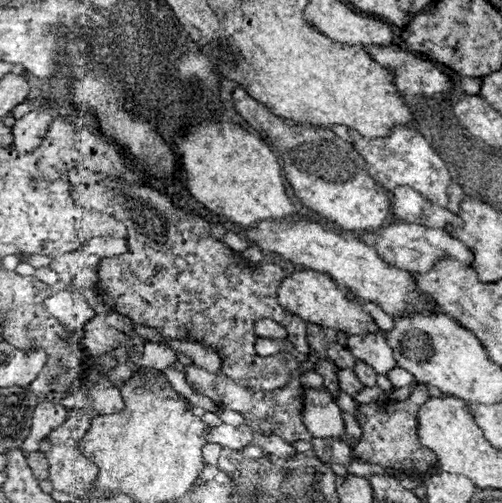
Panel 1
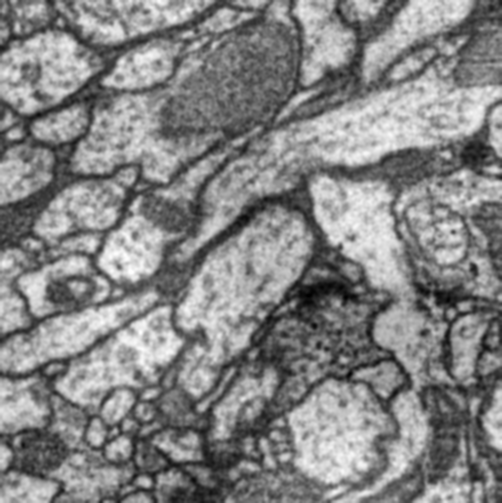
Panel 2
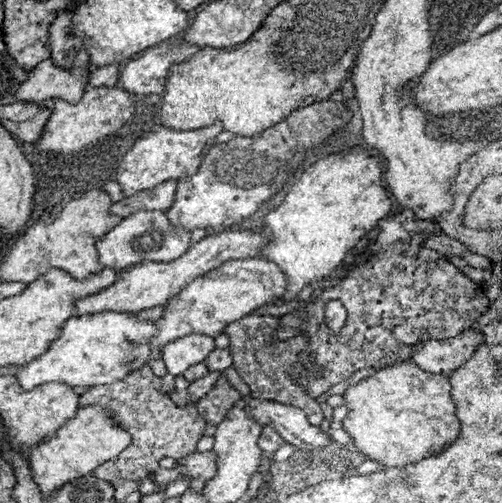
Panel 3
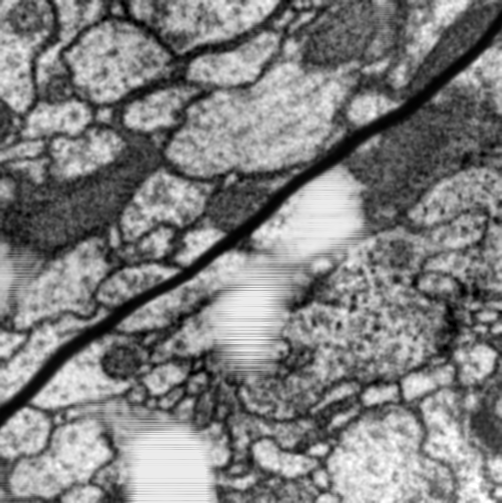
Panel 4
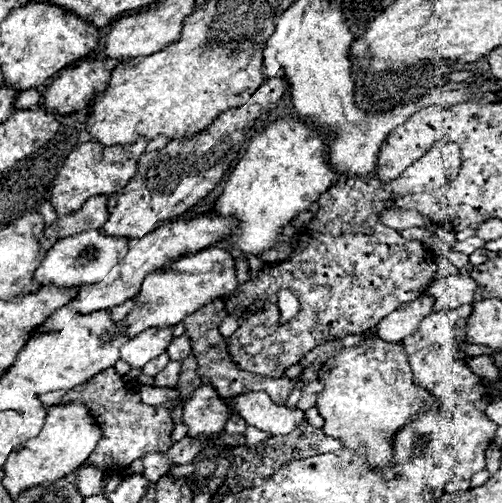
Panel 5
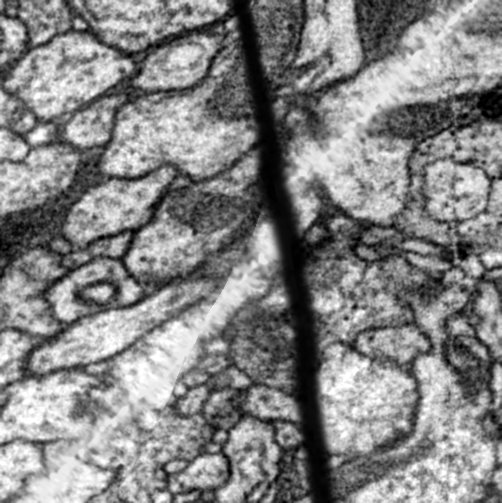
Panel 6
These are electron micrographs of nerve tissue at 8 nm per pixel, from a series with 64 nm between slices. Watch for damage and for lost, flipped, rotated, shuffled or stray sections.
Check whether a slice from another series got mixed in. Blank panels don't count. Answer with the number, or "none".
none

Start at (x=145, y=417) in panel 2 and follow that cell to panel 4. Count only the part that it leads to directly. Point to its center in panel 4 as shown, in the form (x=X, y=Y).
(x=200, y=381)

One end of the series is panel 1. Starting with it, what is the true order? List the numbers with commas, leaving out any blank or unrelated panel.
1, 4, 5, 3, 6, 2

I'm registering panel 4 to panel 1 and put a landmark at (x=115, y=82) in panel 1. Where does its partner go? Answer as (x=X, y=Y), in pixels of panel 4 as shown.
(x=445, y=120)

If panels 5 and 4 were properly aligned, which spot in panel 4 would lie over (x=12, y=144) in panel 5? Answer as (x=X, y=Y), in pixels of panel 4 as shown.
(x=77, y=163)

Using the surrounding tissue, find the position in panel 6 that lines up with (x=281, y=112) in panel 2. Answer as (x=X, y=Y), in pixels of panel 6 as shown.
(x=276, y=88)

